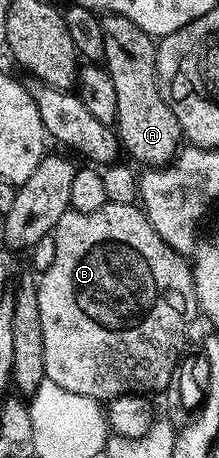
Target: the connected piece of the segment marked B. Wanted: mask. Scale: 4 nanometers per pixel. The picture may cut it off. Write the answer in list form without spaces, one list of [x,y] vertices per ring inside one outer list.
[[[107,202],[89,213],[68,209],[61,221],[57,221],[53,234],[56,241],[53,263],[37,279],[37,305],[41,309],[41,337],[45,341],[46,378],[61,385],[61,389],[69,389],[69,393],[81,393],[100,401],[110,401],[118,395],[148,393],[147,391],[163,393],[169,385],[171,375],[177,371],[177,360],[180,358],[179,342],[199,311],[199,303],[195,299],[195,282],[188,260],[159,236],[157,229],[153,229],[149,217],[143,212],[142,206],[135,203]]]

